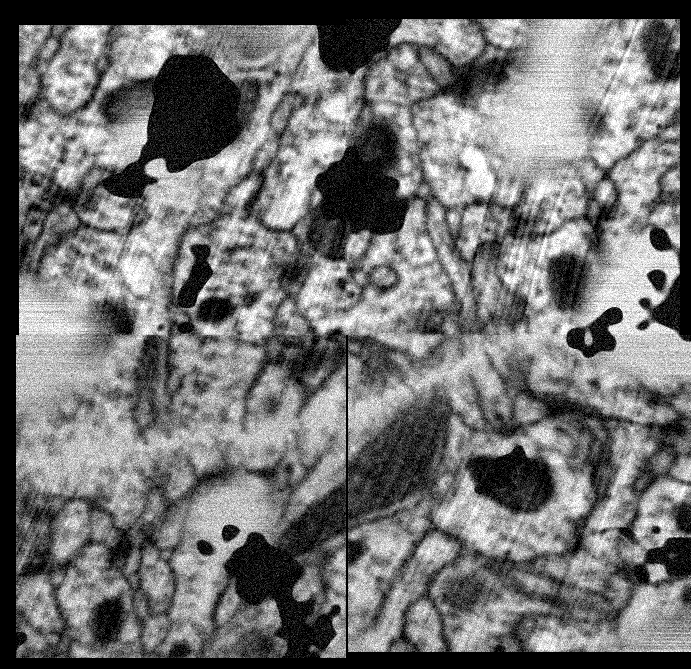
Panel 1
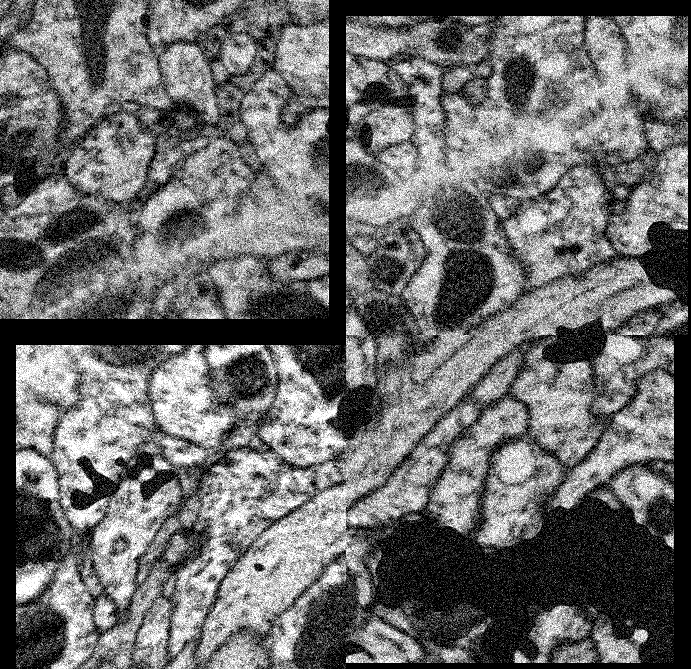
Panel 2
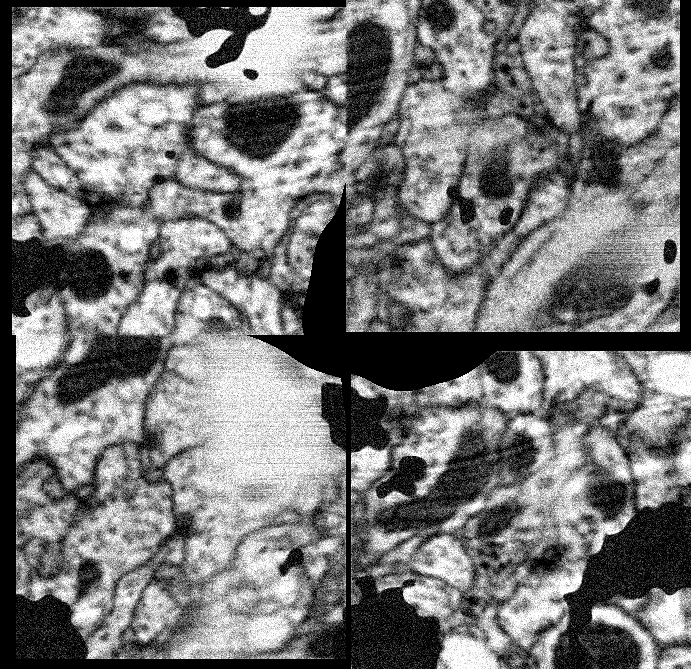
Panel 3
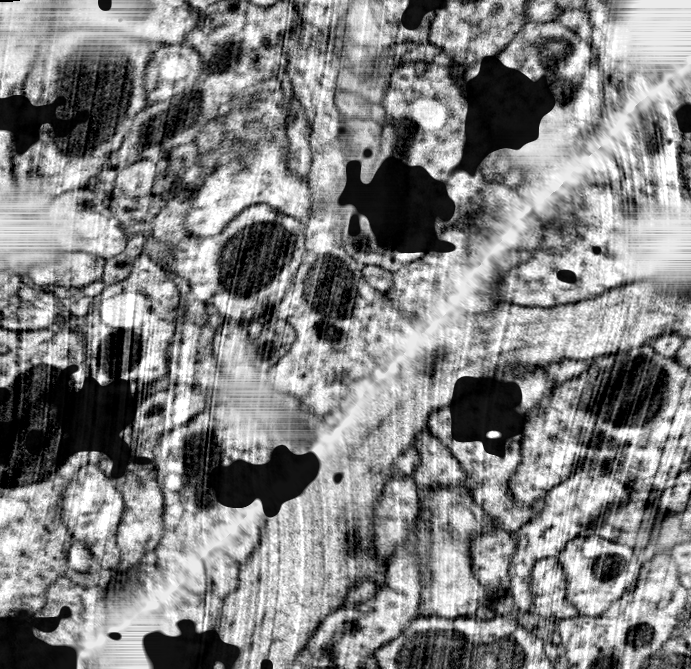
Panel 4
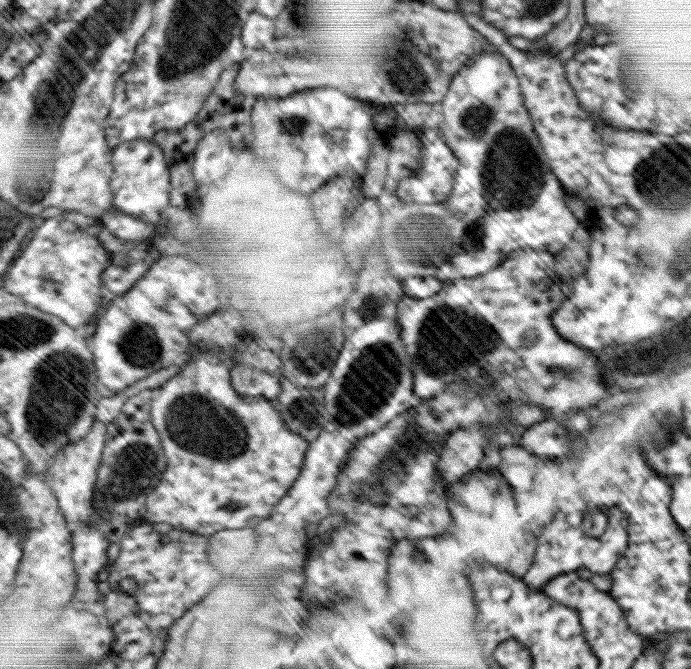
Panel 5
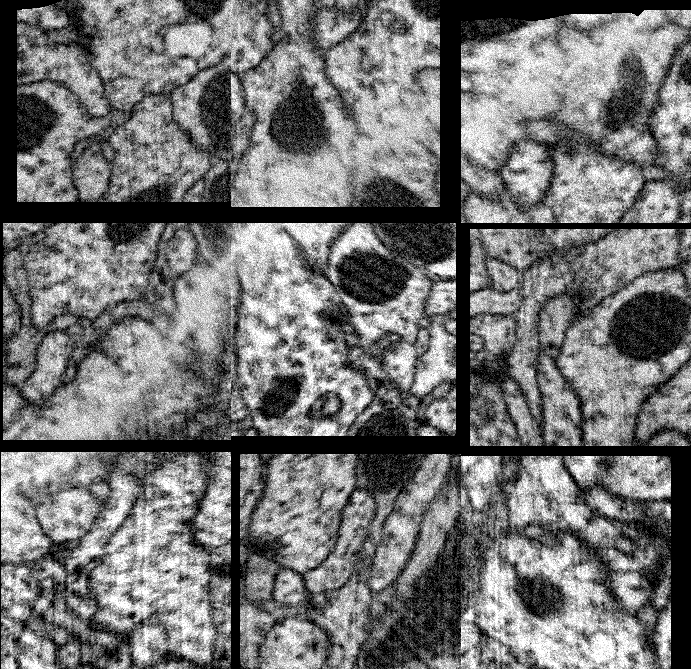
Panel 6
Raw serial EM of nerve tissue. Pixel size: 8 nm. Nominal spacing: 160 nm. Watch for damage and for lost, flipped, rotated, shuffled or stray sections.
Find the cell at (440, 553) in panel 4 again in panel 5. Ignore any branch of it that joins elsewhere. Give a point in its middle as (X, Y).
(560, 657)

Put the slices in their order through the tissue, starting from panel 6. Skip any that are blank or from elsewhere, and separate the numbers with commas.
6, 1, 3, 4, 2, 5

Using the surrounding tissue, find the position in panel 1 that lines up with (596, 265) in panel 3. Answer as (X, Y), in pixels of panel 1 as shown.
(397, 451)

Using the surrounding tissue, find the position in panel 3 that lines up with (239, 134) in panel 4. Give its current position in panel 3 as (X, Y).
(587, 526)

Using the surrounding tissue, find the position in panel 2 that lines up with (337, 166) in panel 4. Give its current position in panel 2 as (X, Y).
(442, 117)

